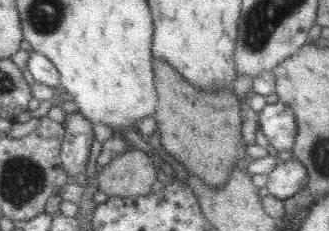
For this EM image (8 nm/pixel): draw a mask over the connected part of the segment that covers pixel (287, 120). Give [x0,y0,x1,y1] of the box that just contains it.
[257,100,297,151]

